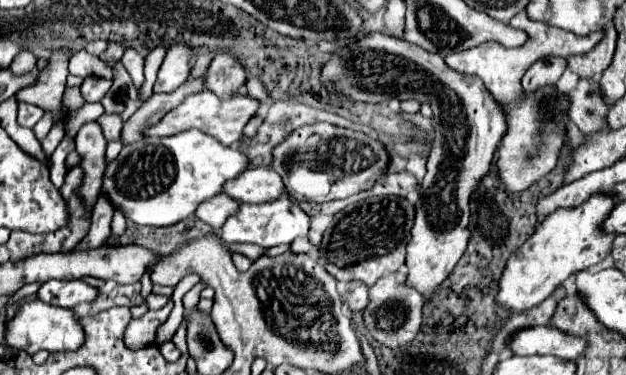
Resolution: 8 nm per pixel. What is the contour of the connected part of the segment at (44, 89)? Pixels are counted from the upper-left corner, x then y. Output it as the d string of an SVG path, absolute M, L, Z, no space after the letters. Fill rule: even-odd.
M54 51L50 65L38 75L38 83L32 87L26 87L16 93L18 103L32 103L46 111L54 113L54 121L60 119L60 99L66 87L68 77L68 59L70 51Z

